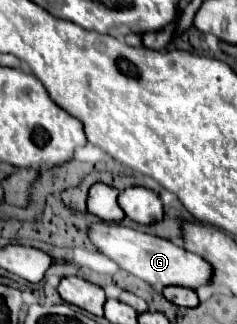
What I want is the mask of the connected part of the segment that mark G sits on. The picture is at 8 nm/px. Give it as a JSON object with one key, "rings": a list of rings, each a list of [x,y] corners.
{"rings":[[[116,222],[90,224],[88,238],[98,248],[98,252],[102,252],[110,260],[114,260],[122,270],[126,270],[132,276],[142,278],[144,282],[148,282],[152,286],[172,286],[174,284],[174,286],[198,290],[198,286],[208,284],[208,276],[212,276],[212,268],[208,268],[208,264],[204,264],[204,258],[200,258],[192,252],[186,252],[184,248],[180,248],[164,238],[144,234],[140,230],[120,226]]]}

